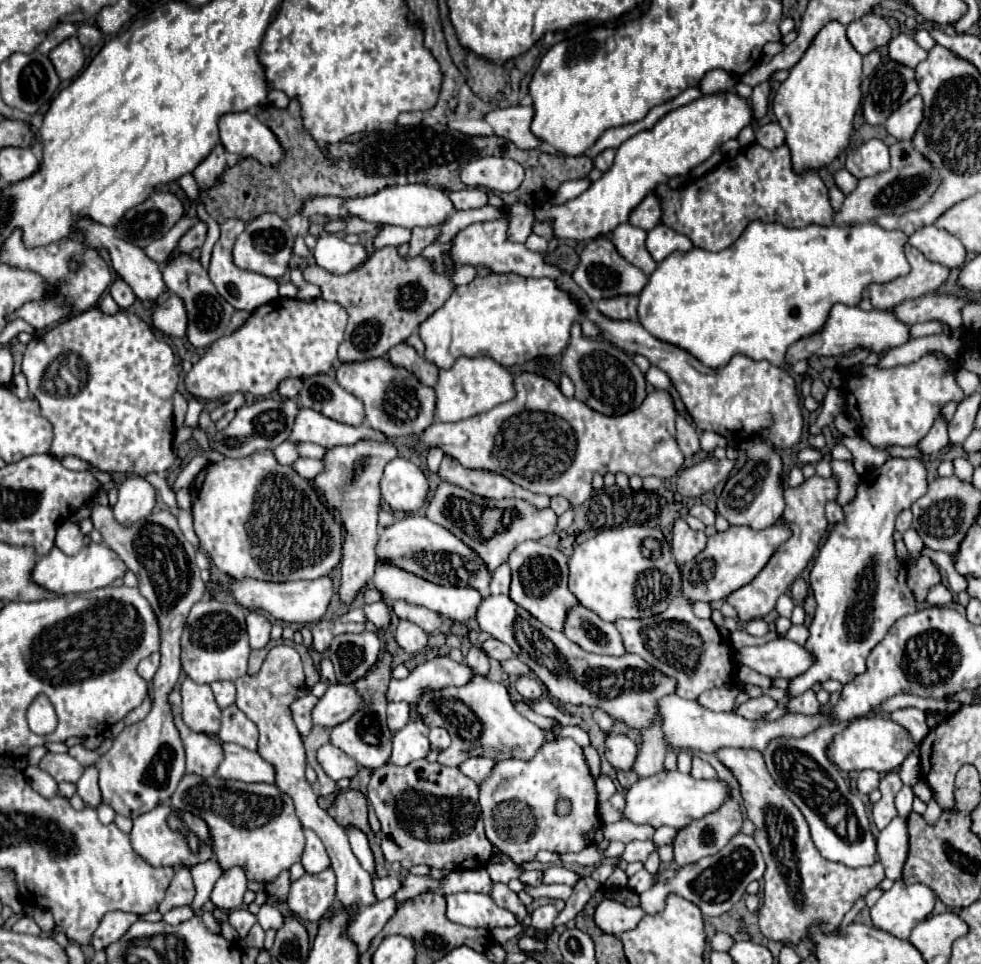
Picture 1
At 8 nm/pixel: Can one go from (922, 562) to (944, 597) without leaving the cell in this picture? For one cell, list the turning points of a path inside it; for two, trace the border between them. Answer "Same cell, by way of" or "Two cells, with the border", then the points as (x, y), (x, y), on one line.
Two cells, with the border (925, 605), (930, 590), (935, 585), (944, 582)

